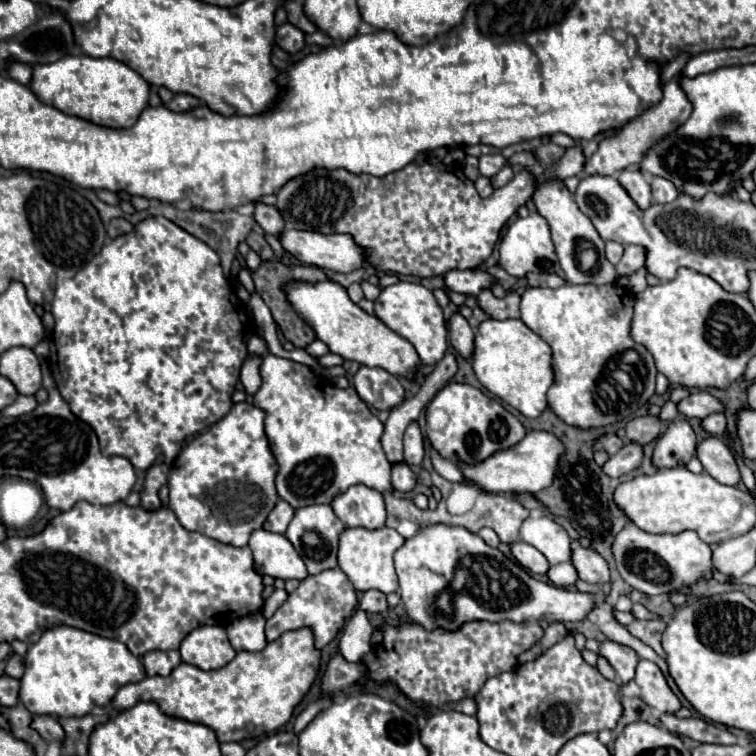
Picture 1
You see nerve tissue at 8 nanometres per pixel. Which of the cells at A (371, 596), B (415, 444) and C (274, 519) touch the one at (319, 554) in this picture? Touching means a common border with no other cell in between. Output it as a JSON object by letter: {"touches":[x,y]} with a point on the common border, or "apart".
{"A":"apart","B":"apart","C":{"touches":[290,521]}}

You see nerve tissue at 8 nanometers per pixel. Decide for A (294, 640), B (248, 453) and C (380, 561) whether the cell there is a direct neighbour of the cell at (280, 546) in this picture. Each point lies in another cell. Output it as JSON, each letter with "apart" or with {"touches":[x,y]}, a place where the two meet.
{"A":"apart","B":{"touches":[251,533]},"C":"apart"}

